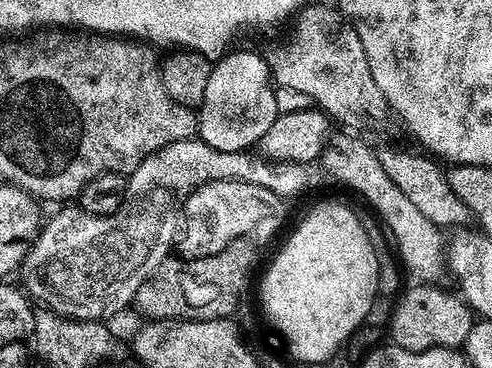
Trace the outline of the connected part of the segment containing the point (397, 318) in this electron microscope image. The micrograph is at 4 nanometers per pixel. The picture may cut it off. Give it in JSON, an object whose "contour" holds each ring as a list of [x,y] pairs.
{"contour":[[[414,285],[401,292],[398,304],[390,315],[390,335],[393,346],[409,351],[427,351],[437,347],[461,348],[476,322],[475,312],[466,306],[466,300],[454,295],[442,285]]]}

